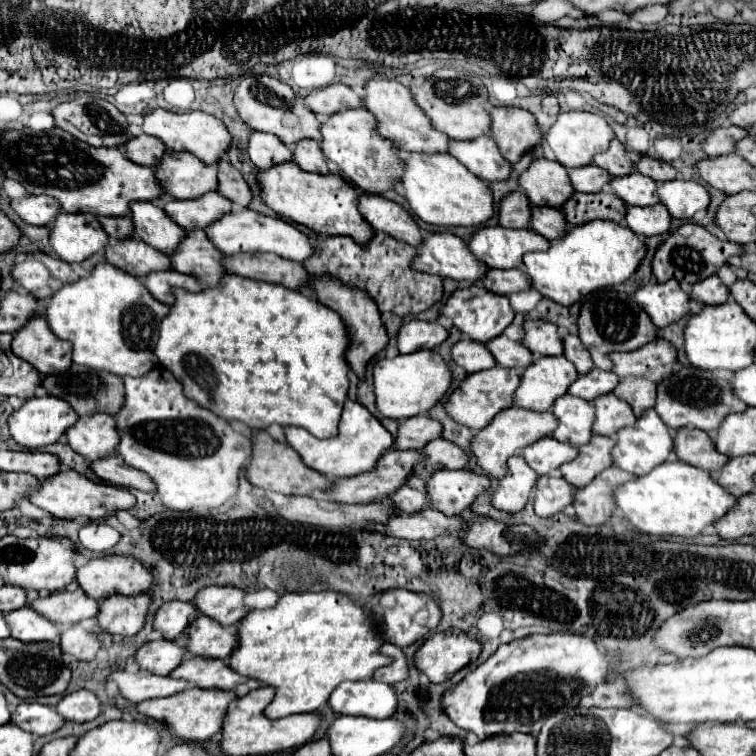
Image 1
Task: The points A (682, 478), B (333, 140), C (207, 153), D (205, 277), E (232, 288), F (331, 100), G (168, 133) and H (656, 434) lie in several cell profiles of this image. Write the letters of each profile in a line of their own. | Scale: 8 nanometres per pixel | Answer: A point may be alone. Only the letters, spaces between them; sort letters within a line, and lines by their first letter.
A
B
C G
D
E
F
H

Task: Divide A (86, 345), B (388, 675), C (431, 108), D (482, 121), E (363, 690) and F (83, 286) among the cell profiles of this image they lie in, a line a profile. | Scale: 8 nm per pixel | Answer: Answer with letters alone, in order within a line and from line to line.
A F
B
C D
E

